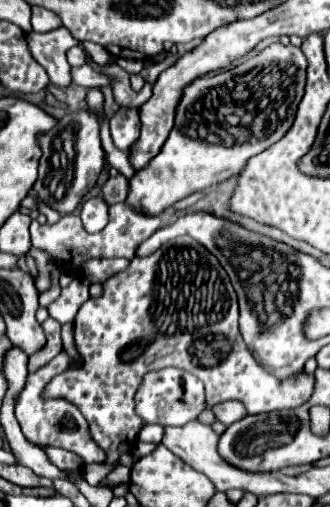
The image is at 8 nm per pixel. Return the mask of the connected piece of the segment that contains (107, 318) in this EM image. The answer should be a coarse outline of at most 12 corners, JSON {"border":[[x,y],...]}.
{"border":[[178,236],[80,306],[84,366],[42,396],[78,406],[116,466],[152,370],[198,374],[212,406],[298,408],[238,330],[214,254]]}

